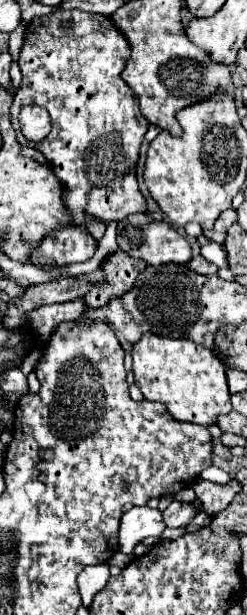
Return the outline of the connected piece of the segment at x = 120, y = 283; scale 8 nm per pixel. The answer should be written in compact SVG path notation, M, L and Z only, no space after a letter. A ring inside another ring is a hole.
M119 249L111 253L101 267L105 267L105 275L109 275L109 283L105 283L105 287L93 287L93 291L85 295L85 303L95 309L127 293L135 285L137 275L147 267L147 263L141 259L129 257L125 255L125 251Z

